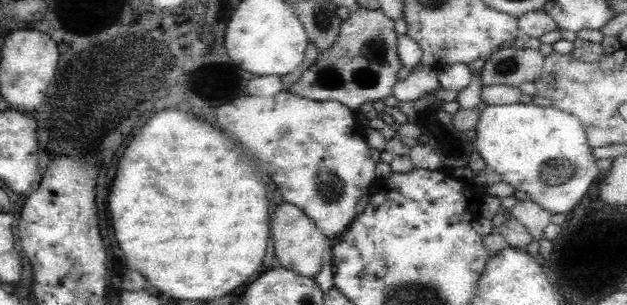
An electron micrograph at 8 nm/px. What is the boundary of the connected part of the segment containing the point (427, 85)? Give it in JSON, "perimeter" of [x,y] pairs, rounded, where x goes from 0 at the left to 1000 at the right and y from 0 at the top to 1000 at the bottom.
{"perimeter":[[[676,207],[665,210],[649,256],[638,259],[625,295],[635,331],[660,334],[686,302],[700,302],[702,266],[695,220]]]}

